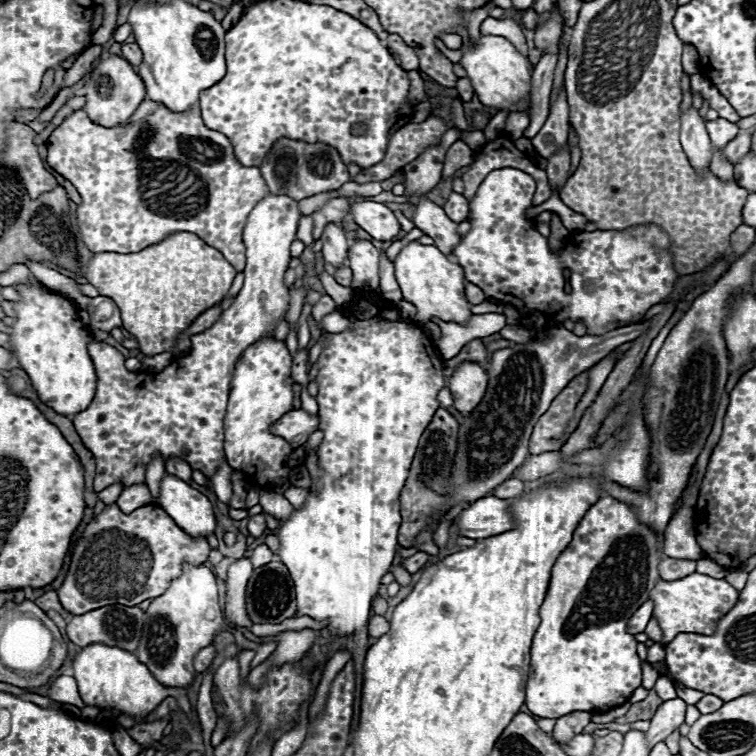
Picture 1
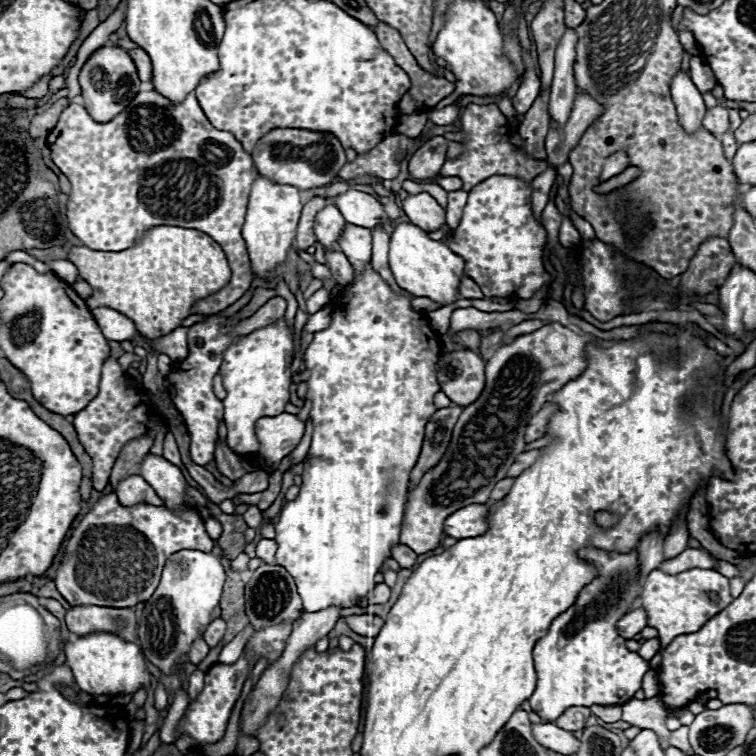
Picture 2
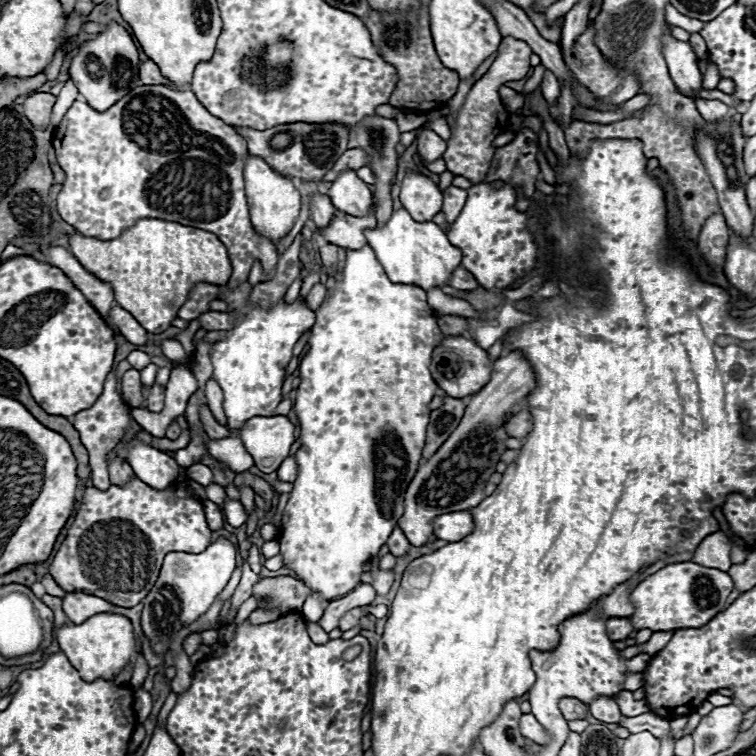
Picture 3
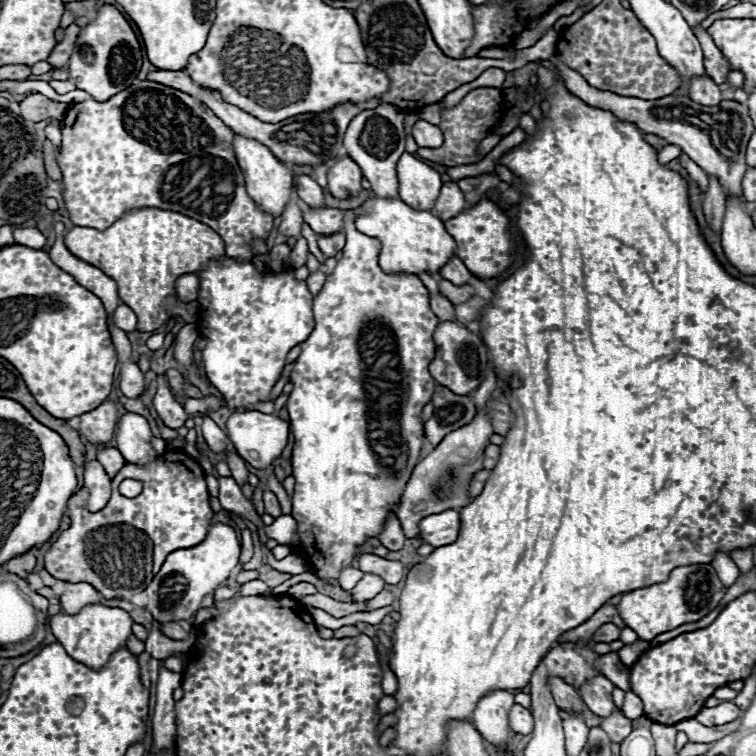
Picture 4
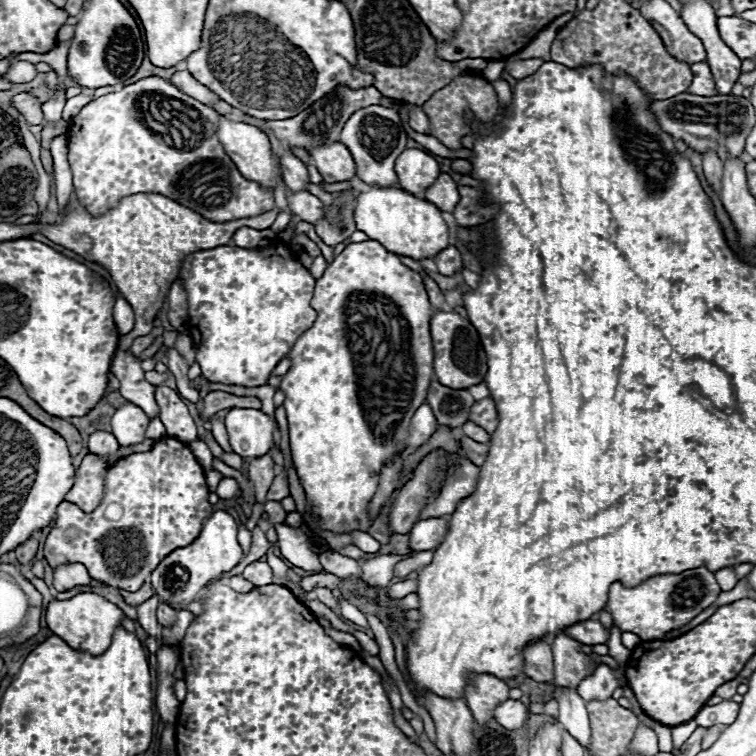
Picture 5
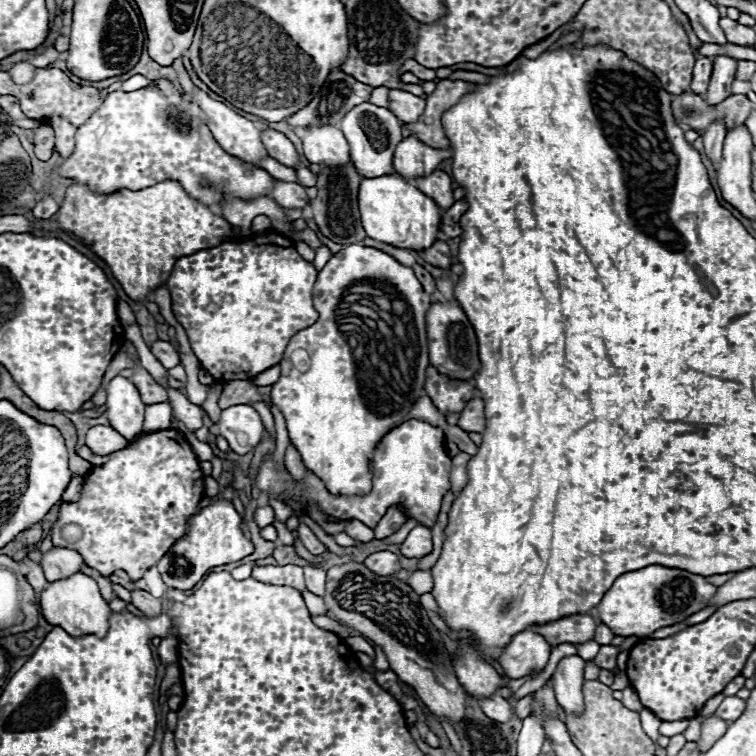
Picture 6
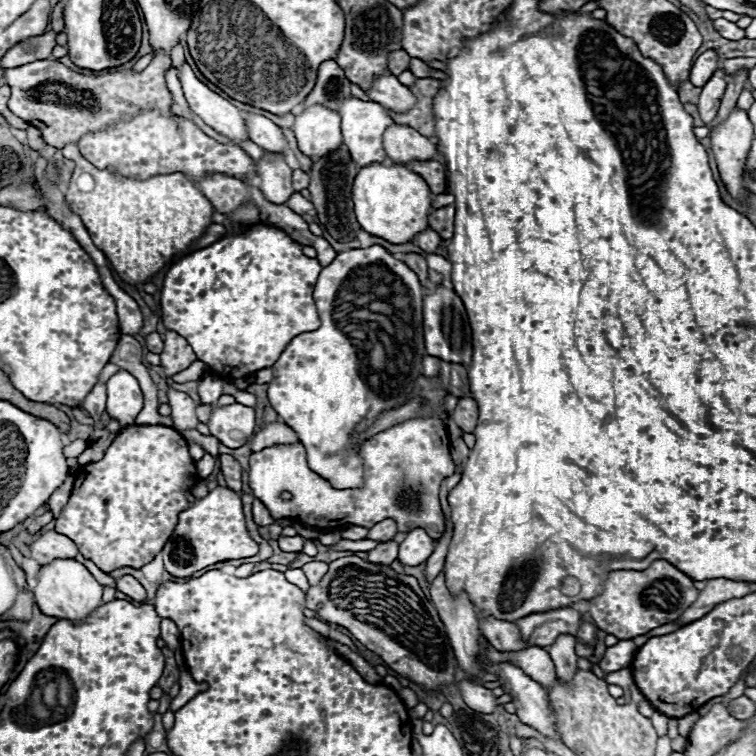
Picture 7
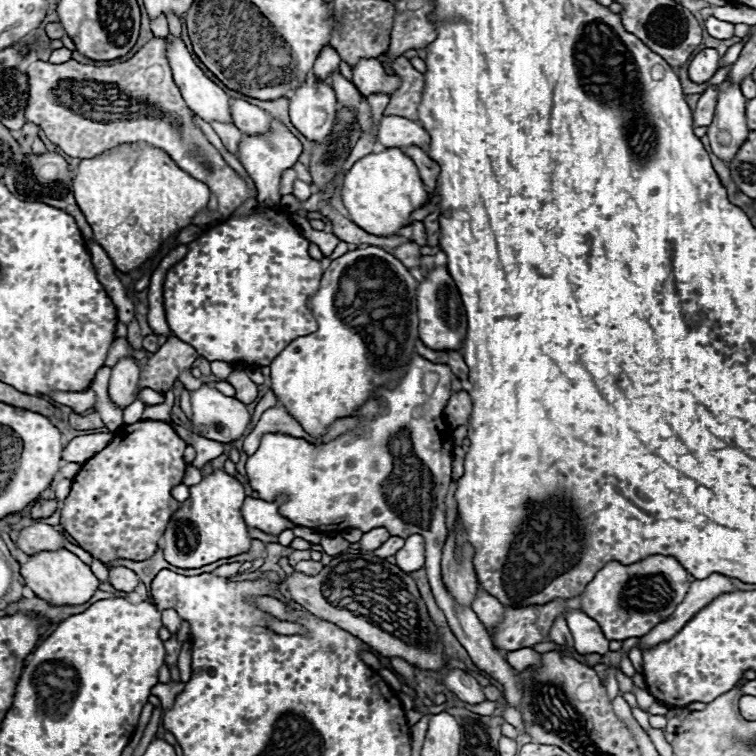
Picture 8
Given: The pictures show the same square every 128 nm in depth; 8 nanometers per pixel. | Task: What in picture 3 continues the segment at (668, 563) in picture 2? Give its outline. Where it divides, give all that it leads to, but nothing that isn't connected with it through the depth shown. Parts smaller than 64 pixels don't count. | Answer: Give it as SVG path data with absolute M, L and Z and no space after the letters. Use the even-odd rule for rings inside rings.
M724 532L708 534L700 542L700 546L694 550L694 556L692 556L690 562L728 572L728 568L732 566L732 562L730 562L730 548L732 548L730 538Z

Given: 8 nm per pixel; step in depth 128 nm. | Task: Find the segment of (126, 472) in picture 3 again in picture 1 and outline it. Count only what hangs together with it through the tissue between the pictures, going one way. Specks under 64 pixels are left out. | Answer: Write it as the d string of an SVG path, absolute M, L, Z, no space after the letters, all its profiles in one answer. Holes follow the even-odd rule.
M134 484L134 486L128 486L128 488L122 490L122 494L120 494L120 498L118 498L116 504L118 504L118 508L124 514L128 514L128 512L132 512L136 508L142 508L142 506L150 504L150 502L152 502L152 496L148 492L148 486Z

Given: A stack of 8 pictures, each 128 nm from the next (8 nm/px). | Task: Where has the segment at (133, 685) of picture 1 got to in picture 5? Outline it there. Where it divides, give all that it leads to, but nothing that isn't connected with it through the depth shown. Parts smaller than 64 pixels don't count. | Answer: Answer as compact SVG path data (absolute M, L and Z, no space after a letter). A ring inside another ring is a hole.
M82 592L68 600L54 600L46 608L48 628L56 636L60 636L70 648L90 656L100 656L110 648L112 634L118 626L122 626L122 618L124 618L124 612L116 604L92 592Z

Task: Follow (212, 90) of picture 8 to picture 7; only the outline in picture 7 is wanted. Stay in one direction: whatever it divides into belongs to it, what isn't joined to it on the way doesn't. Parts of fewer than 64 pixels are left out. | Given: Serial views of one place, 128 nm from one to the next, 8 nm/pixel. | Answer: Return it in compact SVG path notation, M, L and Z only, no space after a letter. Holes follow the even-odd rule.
M184 64L178 76L180 76L188 106L204 120L206 126L226 136L234 146L240 146L242 140L250 140L246 130L246 120L236 106L232 106L228 100L224 100L222 96L212 92L206 84L202 84L194 76L188 64Z

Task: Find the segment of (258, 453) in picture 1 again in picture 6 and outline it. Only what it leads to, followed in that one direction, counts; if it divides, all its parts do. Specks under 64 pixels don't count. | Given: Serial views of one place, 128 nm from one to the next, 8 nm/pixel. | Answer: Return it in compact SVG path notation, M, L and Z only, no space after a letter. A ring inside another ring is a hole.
M264 232L244 242L224 242L216 248L182 256L176 262L166 286L172 294L174 316L186 330L202 368L216 380L228 382L252 380L260 372L276 366L282 360L290 338L318 320L318 312L312 306L312 286L316 282L316 274L316 268L302 260L290 238L276 232Z

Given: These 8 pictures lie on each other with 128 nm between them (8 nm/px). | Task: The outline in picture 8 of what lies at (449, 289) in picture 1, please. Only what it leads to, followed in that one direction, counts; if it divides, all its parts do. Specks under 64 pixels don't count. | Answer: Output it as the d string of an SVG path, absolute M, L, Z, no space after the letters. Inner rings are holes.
M384 148L360 158L346 174L342 202L356 226L374 236L396 236L410 224L410 214L428 202L428 192L420 180L418 168L400 148Z

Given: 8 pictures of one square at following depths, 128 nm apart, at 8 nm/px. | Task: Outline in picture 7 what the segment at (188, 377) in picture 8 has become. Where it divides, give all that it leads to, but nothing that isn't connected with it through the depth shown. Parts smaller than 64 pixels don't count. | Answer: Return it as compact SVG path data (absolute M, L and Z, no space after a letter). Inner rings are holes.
M204 376L200 380L200 386L198 386L200 402L202 404L214 404L214 402L218 402L218 398L222 394L222 386L224 386L222 380L214 380L212 376Z

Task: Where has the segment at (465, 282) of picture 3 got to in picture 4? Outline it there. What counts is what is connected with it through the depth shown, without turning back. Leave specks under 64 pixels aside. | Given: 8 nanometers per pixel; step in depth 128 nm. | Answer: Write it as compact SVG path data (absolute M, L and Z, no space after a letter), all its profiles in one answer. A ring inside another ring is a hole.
M456 256L440 270L440 274L444 280L450 280L454 286L468 284L468 280L472 278L472 272L468 272L468 268Z

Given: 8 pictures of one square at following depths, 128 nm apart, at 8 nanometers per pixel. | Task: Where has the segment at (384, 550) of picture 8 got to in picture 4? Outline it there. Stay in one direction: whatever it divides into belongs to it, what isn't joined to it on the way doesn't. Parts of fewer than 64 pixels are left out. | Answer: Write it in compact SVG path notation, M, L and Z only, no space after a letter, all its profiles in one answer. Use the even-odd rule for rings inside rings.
M364 574L364 578L352 588L352 602L366 602L372 600L378 592L382 592L384 580L376 574Z

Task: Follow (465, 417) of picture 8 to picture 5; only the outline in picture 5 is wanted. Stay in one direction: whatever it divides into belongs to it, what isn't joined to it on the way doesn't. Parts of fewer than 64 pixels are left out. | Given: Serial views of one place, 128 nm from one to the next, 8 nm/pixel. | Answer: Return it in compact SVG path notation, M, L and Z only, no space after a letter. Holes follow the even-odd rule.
M484 398L484 400L478 400L474 406L472 406L472 416L470 416L472 422L476 422L478 426L482 426L488 434L492 434L498 426L498 410L496 410L496 404L492 398Z

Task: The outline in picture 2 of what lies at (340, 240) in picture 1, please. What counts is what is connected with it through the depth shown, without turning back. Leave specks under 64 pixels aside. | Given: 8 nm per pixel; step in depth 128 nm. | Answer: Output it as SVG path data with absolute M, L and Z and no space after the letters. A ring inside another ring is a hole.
M334 204L326 206L324 210L320 210L316 214L314 230L316 230L316 238L324 246L324 250L338 250L338 240L344 232L344 226L346 226L346 220L342 218L340 210Z

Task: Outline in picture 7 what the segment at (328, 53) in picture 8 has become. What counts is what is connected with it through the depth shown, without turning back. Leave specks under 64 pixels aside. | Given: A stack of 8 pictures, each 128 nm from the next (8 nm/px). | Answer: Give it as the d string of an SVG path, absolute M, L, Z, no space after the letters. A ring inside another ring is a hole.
M326 60L324 64L320 64L316 86L308 94L308 98L304 100L302 106L308 108L314 104L322 104L322 106L338 112L344 102L340 98L354 98L354 94L350 92L350 82L344 76L344 70L334 60Z

